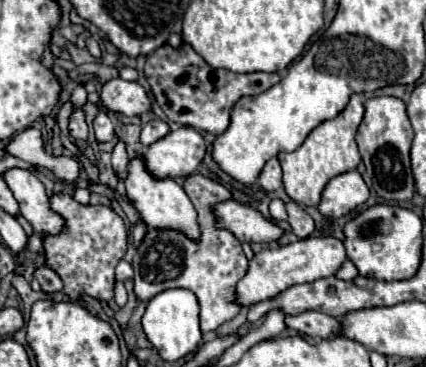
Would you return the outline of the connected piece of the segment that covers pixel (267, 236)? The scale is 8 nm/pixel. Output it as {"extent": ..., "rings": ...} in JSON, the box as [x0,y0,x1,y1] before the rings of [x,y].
{"extent":[213,201,281,243],"rings":[[[221,201],[213,205],[215,227],[231,231],[239,241],[247,243],[269,243],[281,237],[281,229],[265,219],[255,207],[237,203],[237,201]]]}

